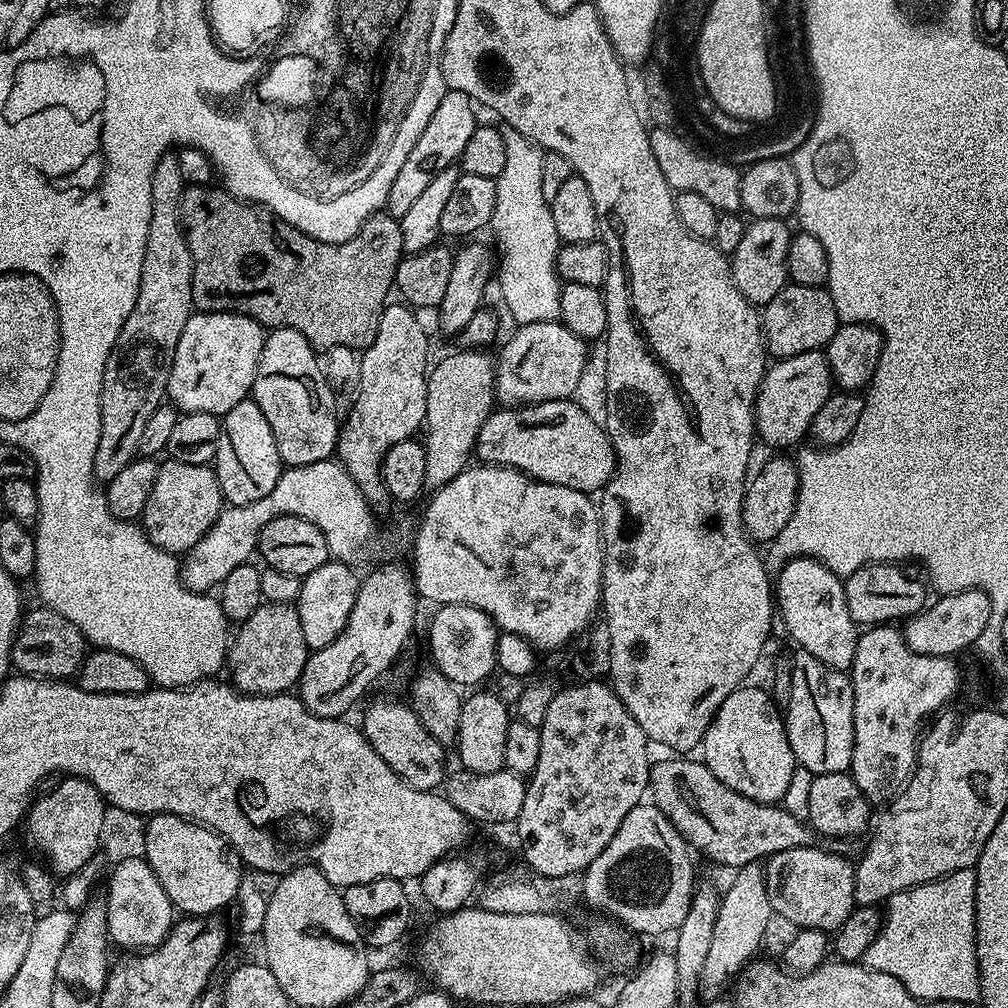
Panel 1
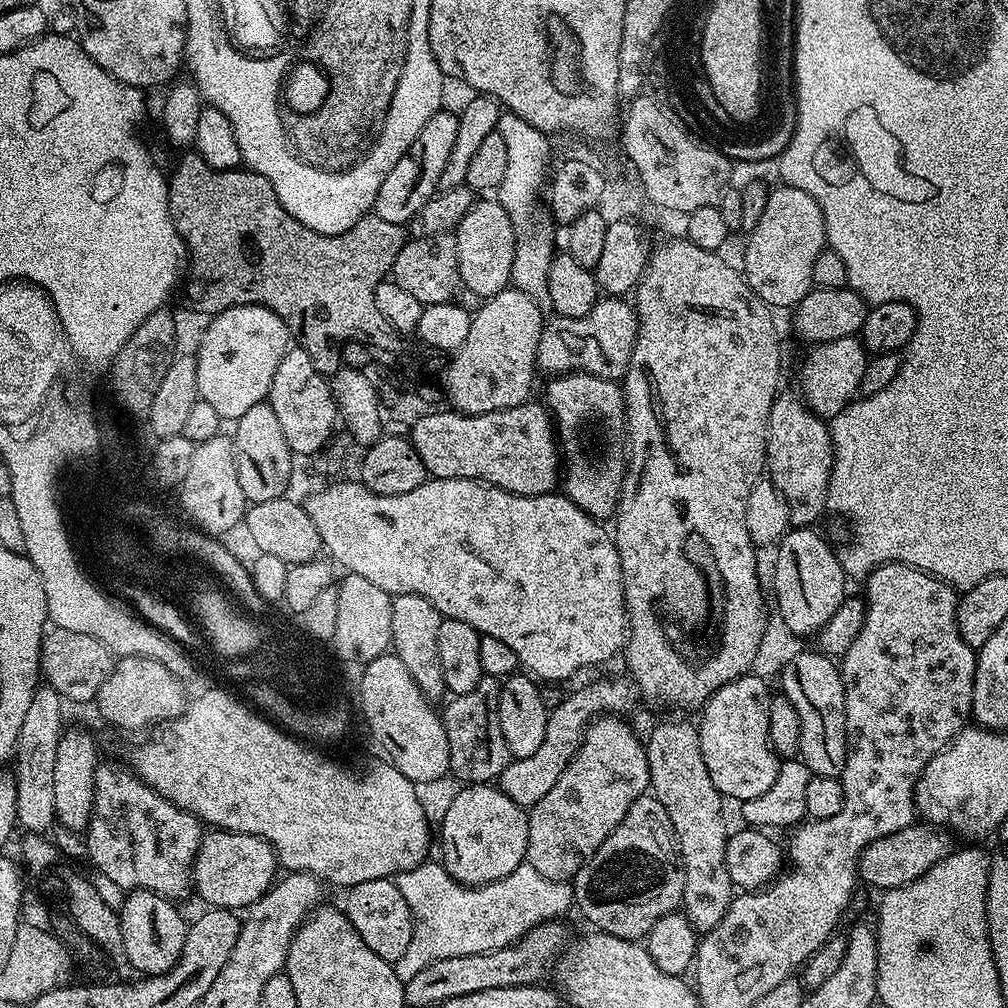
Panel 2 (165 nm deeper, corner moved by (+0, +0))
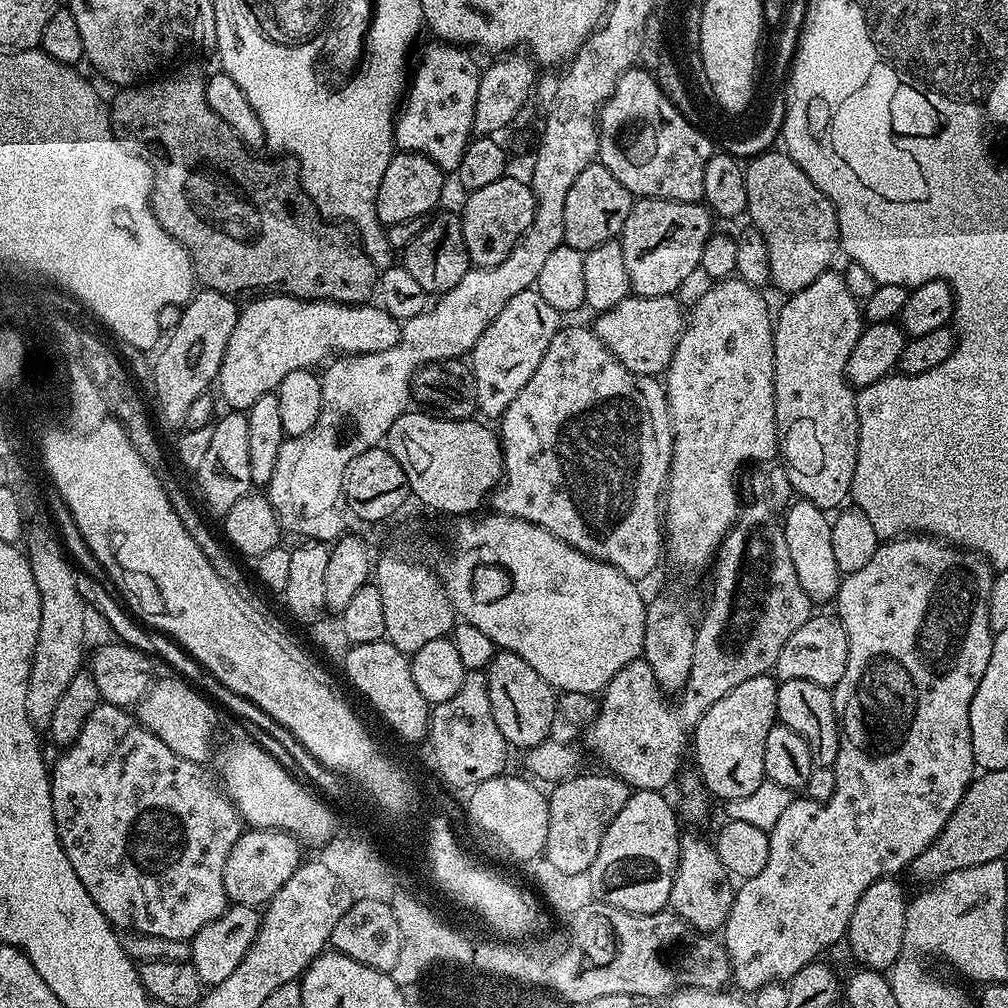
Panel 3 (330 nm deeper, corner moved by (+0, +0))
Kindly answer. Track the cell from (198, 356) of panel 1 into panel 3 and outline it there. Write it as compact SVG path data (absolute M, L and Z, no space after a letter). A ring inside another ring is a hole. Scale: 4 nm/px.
M264 294L259 298L261 300L240 308L240 317L222 358L219 395L222 400L224 395L227 407L232 410L252 408L258 398L275 392L282 378L294 370L315 369L316 364L323 365L333 354L390 350L390 346L400 341L401 321L372 302L337 304L330 300L300 300L283 294Z

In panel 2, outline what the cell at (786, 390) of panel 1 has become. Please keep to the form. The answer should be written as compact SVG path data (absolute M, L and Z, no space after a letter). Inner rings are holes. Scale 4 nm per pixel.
M855 335L817 343L811 350L813 352L809 354L808 361L804 364L800 386L805 403L818 416L825 418L837 416L847 404L857 399L870 353Z

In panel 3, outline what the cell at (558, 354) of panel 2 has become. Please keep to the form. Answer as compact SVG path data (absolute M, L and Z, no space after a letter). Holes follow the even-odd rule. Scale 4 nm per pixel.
M630 294L618 306L595 317L594 331L598 338L615 354L618 362L634 374L659 377L667 369L676 349L678 338L684 332L686 312L680 309L675 295L637 296Z

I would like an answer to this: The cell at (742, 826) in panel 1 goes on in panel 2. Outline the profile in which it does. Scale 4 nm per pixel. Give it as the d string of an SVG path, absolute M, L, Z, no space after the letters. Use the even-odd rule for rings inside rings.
M913 822L908 828L872 840L870 846L864 848L858 861L859 879L863 883L865 880L872 888L880 888L879 890L906 886L922 878L922 874L926 874L930 866L942 862L951 855L954 851L951 839L953 840L953 837L943 827L933 826L927 822Z

